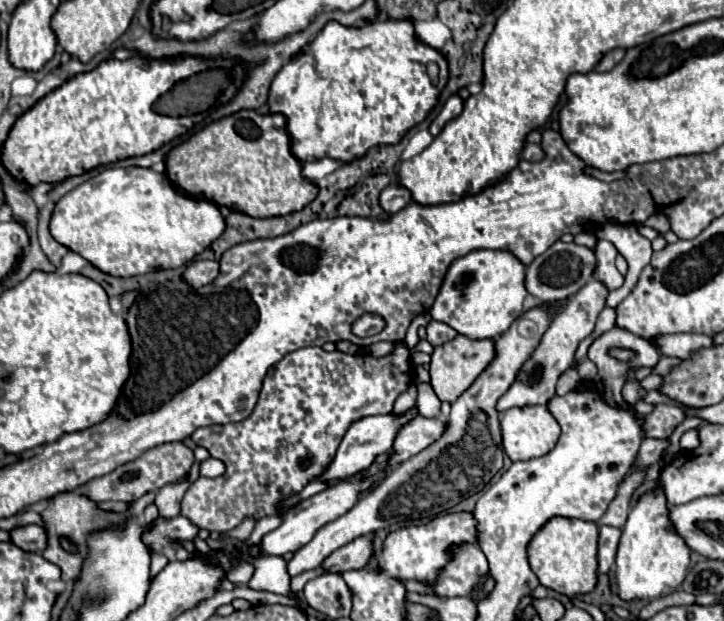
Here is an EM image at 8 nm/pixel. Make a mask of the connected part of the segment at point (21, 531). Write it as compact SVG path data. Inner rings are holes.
M30 524L30 526L18 526L10 532L12 542L26 550L26 552L42 552L48 544L48 532L42 526Z

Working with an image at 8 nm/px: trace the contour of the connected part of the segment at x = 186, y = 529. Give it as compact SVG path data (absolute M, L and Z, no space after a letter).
M178 516L172 520L158 518L154 522L154 528L144 532L142 540L148 548L152 548L154 552L160 552L162 546L174 544L178 540L194 540L196 534L198 534L198 526L194 526L186 516Z

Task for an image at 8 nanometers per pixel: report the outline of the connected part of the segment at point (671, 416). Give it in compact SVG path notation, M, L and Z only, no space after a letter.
M656 404L650 414L638 414L646 422L646 438L666 440L678 424L686 418L686 412L674 404Z

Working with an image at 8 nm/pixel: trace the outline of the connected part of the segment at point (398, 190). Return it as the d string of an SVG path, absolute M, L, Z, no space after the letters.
M390 184L382 194L380 194L380 204L388 214L400 212L406 204L412 202L412 194L410 190L406 190L404 186L398 184Z

